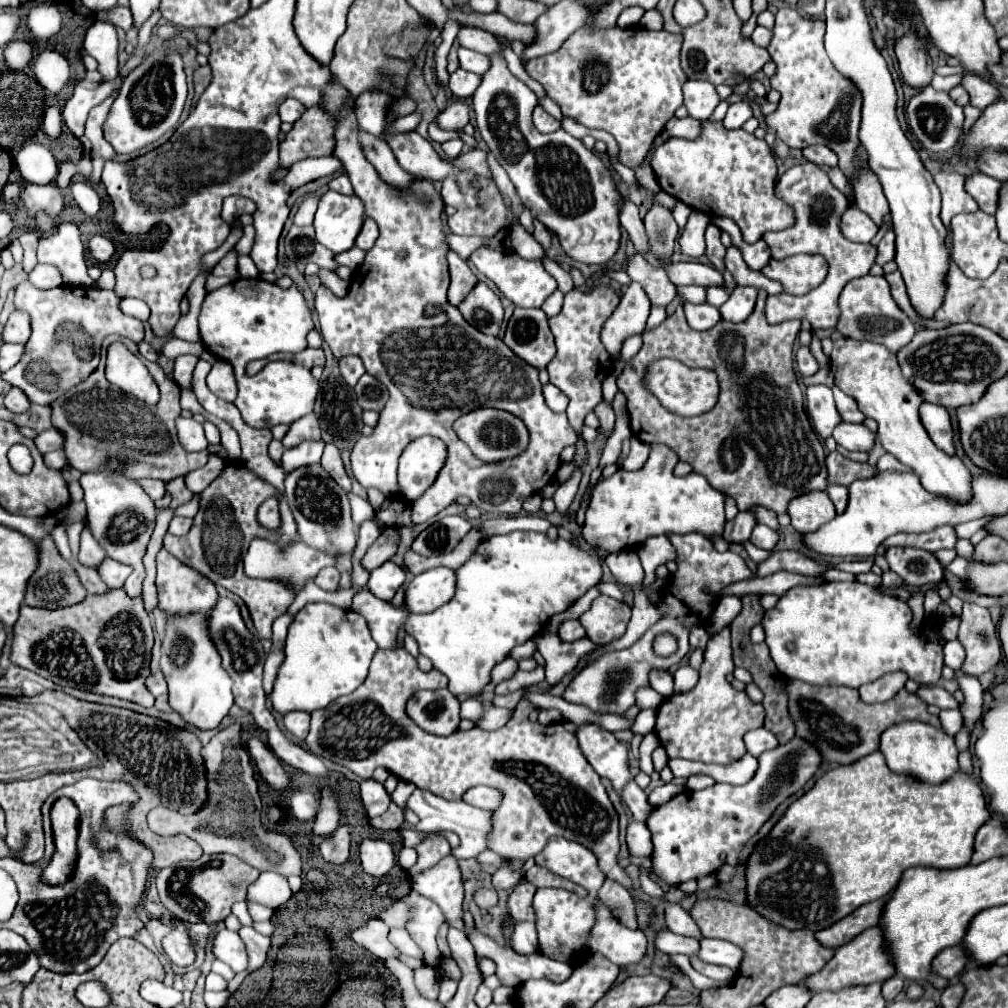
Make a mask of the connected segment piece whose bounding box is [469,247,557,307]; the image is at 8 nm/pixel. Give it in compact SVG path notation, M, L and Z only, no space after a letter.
M479 247L469 259L485 277L489 277L497 289L515 305L515 307L541 307L543 301L557 289L555 279L543 269L541 261L527 261L517 253L495 251L491 247Z

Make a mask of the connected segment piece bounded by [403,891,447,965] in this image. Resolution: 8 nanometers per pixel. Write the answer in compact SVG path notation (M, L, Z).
M411 891L407 897L403 897L403 903L411 905L411 923L407 927L409 935L413 935L415 941L425 951L427 965L437 965L439 963L439 957L433 955L437 951L435 935L437 935L437 929L443 923L447 923L443 911L431 899L425 899L421 895L415 895L415 891Z

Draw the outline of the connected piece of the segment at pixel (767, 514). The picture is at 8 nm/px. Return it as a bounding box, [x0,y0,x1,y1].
[751,507,779,529]

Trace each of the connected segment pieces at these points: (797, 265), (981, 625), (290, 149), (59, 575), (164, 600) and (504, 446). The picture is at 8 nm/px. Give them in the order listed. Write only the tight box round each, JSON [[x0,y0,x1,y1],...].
[[763,254,827,295],[959,603,1002,676],[279,107,335,165],[25,539,87,609],[155,549,217,617],[455,409,529,463]]

